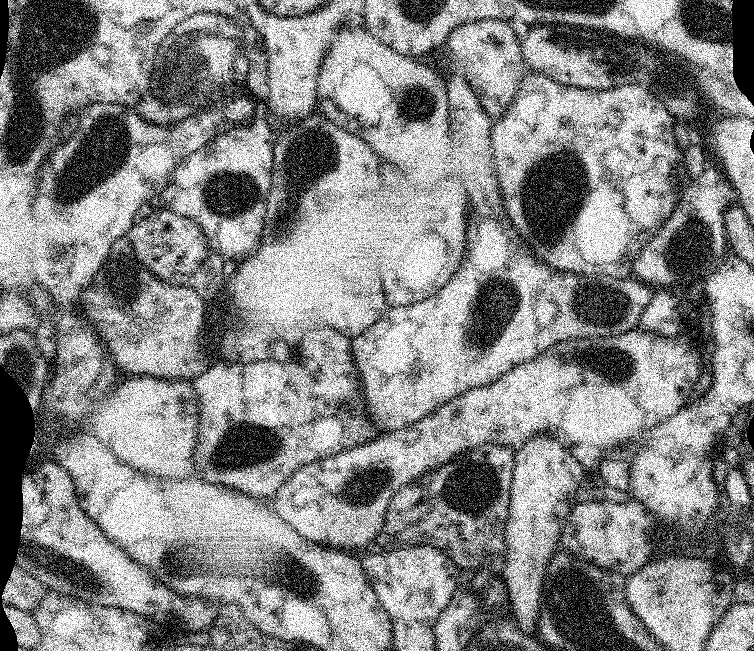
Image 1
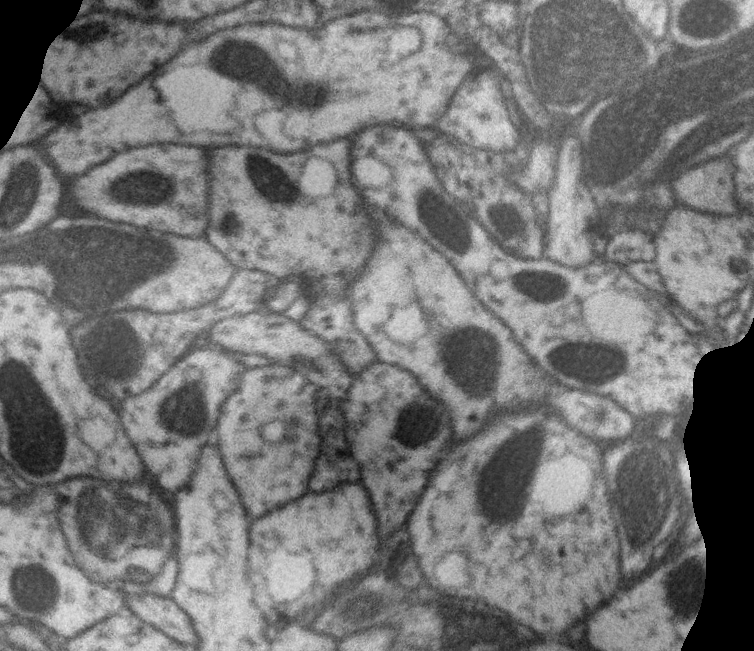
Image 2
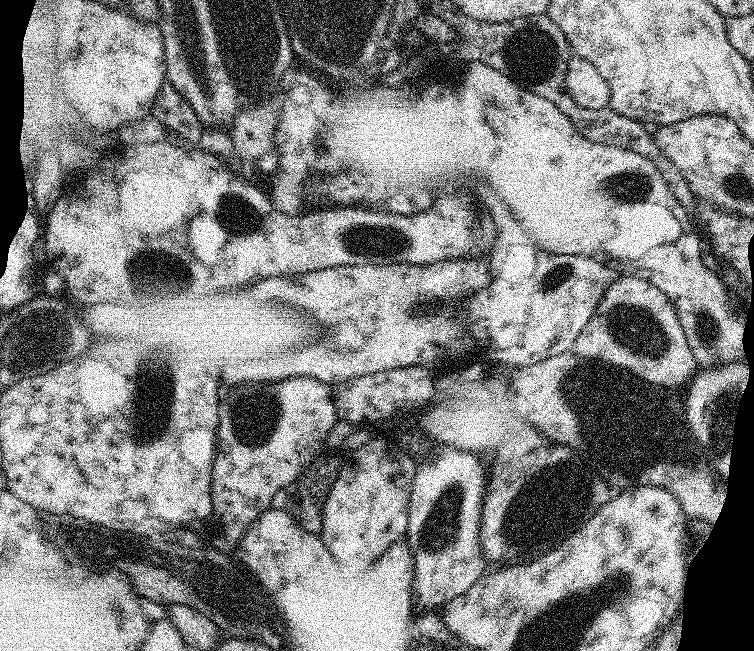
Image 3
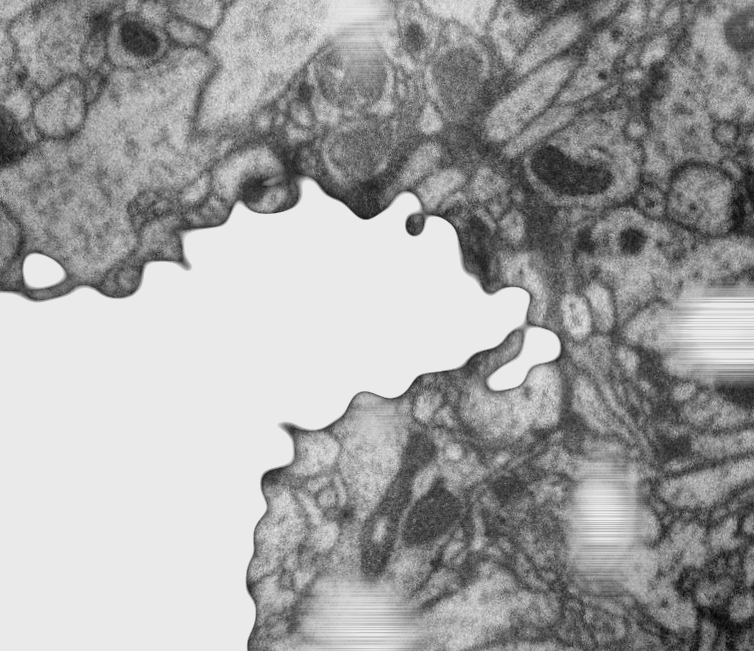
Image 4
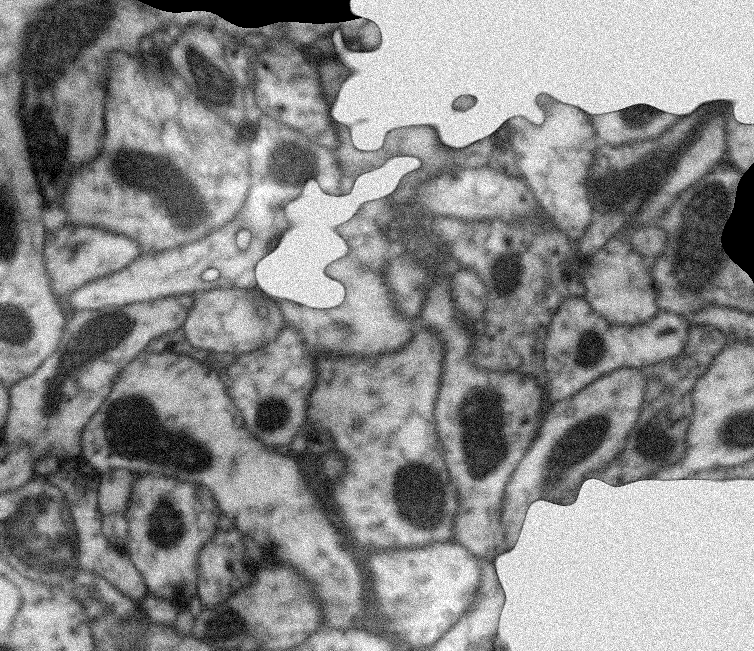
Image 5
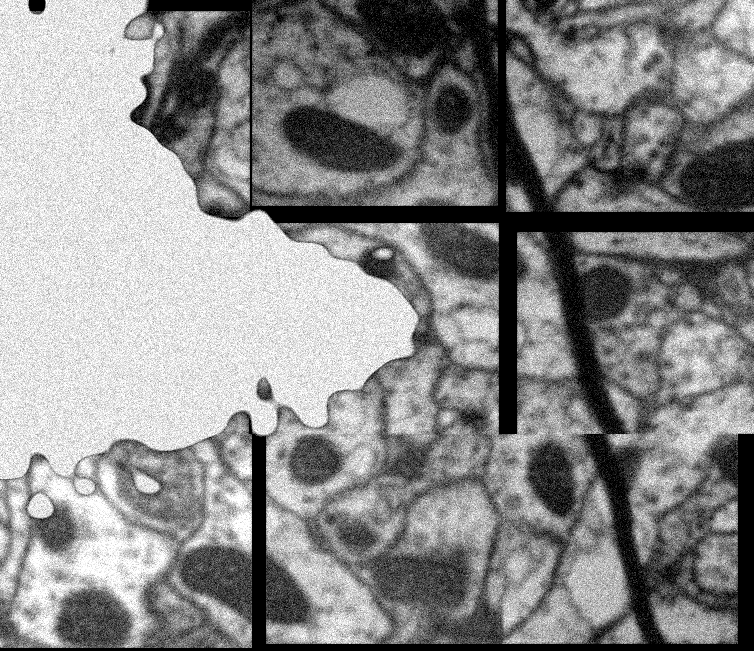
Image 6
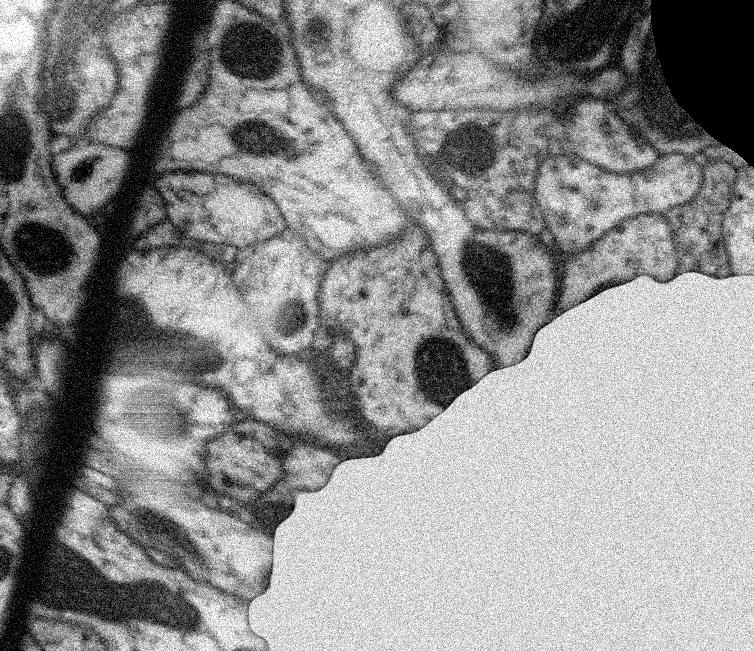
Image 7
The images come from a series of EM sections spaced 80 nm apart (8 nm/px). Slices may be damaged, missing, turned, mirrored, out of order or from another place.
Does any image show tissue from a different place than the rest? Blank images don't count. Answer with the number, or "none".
4

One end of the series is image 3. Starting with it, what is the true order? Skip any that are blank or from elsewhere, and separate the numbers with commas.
3, 2, 6, 1, 7, 5

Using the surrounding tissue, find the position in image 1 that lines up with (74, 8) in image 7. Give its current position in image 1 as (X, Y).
(666, 68)

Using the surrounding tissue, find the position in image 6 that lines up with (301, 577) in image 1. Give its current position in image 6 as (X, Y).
(637, 446)

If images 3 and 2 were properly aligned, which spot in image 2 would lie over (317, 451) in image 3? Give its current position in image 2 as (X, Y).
(348, 414)

